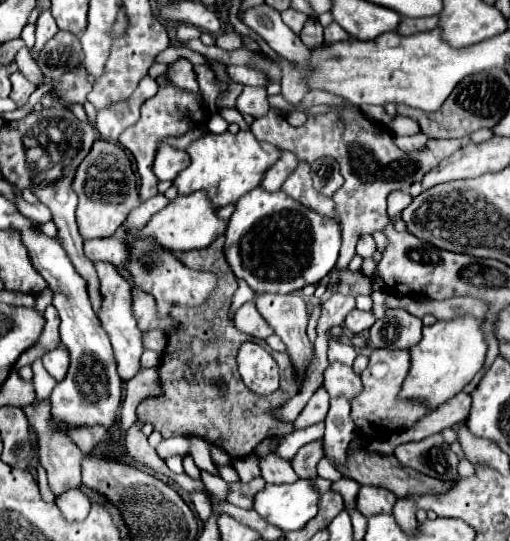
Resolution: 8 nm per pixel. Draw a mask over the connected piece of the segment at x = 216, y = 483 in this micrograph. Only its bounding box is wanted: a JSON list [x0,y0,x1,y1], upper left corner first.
[201,470,227,500]

